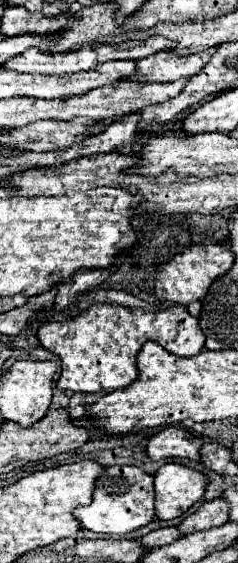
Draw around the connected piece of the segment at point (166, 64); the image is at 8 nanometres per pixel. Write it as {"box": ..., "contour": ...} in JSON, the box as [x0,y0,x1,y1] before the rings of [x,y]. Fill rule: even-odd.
{"box":[129,48,217,82],"contour":[[[209,48],[209,50],[203,50],[203,52],[197,52],[197,54],[189,54],[189,56],[177,56],[173,50],[161,50],[157,54],[151,54],[149,58],[137,62],[137,78],[129,78],[129,80],[137,80],[137,82],[173,82],[173,80],[179,80],[179,78],[185,78],[185,76],[193,76],[197,74],[205,62],[215,54],[217,48]]]}

